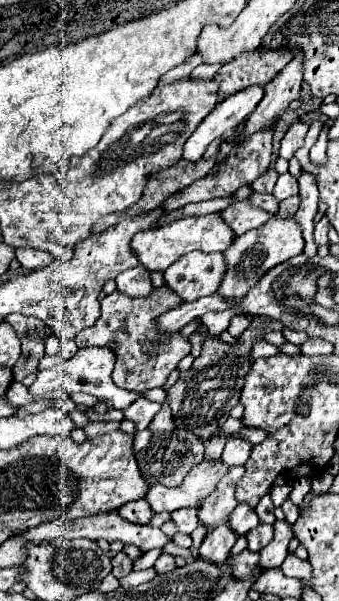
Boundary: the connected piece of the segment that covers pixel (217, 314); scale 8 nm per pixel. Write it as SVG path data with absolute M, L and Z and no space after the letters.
M238 305L228 307L228 309L224 309L224 311L210 311L210 313L202 315L200 321L208 327L208 335L210 335L210 337L220 337L220 333L222 333L224 329L228 329L230 319L232 319L236 313L238 313Z

